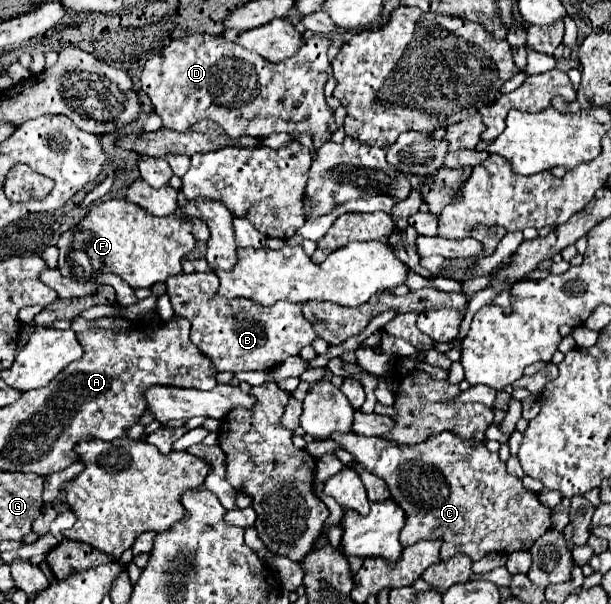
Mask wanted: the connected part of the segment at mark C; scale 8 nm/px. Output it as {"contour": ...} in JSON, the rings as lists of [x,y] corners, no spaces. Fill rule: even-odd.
{"contour":[[[354,432],[334,433],[331,439],[352,454],[352,470],[356,470],[358,474],[372,472],[388,484],[394,502],[398,502],[400,508],[406,512],[406,522],[400,532],[402,546],[412,546],[420,540],[442,540],[440,560],[450,560],[456,554],[466,554],[472,562],[476,562],[490,552],[510,554],[516,550],[530,550],[538,536],[546,534],[552,528],[552,510],[542,506],[538,494],[526,490],[520,478],[510,476],[506,472],[506,464],[498,458],[498,452],[490,452],[484,442],[466,444],[466,440],[458,440],[458,436],[454,436],[452,432],[442,432],[422,444],[412,446],[390,444],[390,440]]]}

